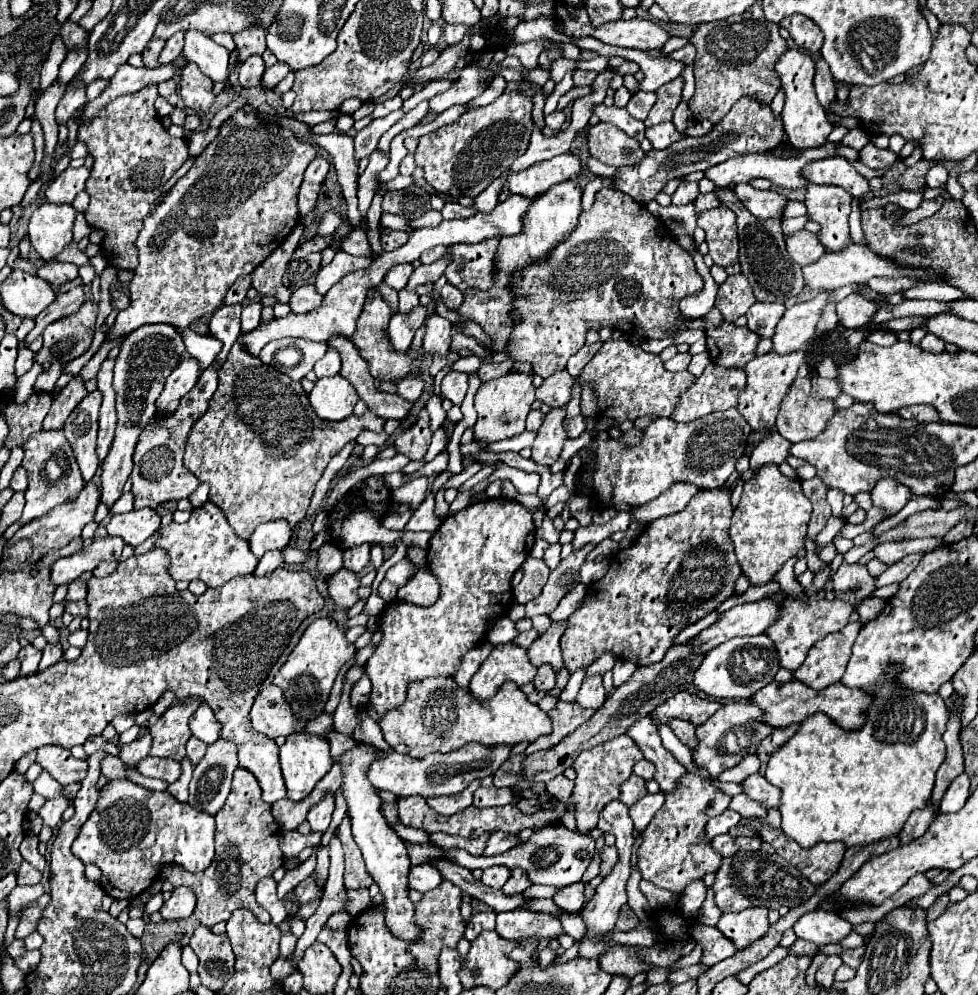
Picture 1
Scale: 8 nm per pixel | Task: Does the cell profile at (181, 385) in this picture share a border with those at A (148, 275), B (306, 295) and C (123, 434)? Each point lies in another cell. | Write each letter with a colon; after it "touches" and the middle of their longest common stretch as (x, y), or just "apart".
A: apart
B: apart
C: touches (166, 380)

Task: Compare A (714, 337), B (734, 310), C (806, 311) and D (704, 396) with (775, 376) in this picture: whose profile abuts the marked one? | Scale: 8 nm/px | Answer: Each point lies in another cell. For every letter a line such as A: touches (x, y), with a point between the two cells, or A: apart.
A: touches (749, 361)
B: apart
C: touches (787, 353)
D: touches (743, 387)

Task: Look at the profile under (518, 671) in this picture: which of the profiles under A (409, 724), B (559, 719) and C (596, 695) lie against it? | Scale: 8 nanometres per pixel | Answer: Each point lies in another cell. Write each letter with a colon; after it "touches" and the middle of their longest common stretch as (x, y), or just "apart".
A: touches (495, 693)
B: apart
C: apart

